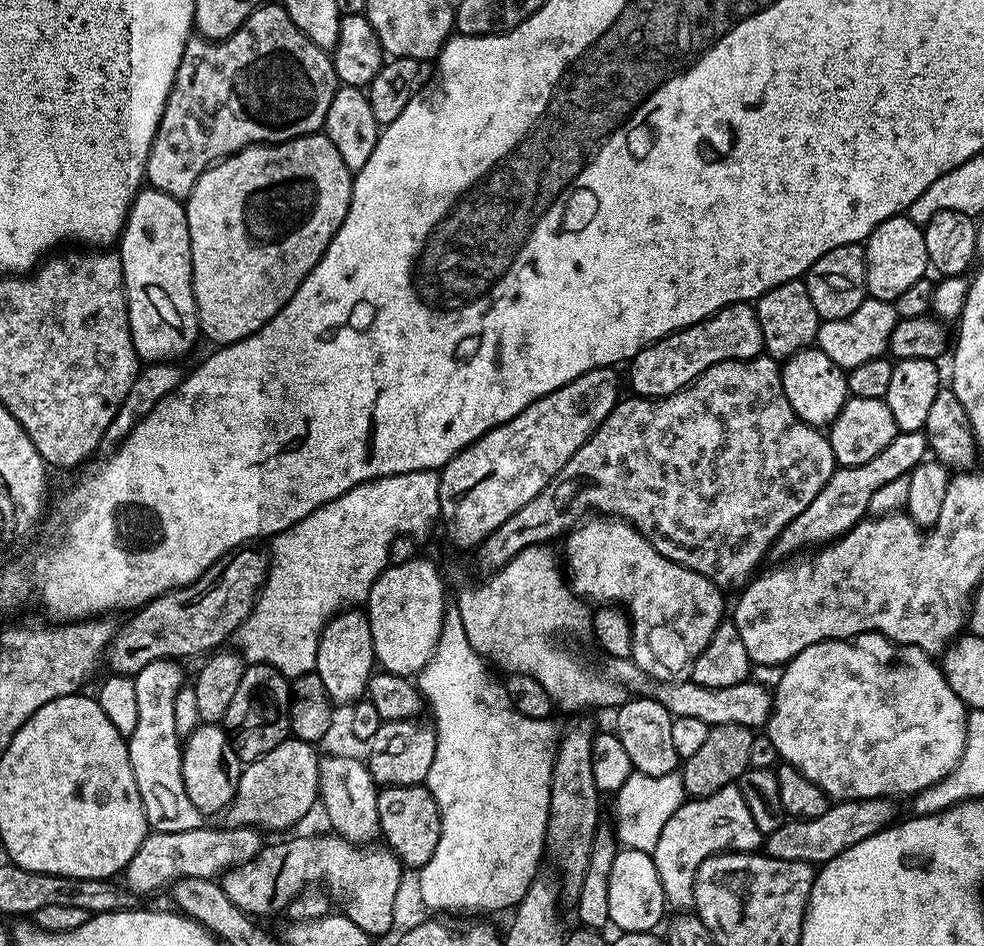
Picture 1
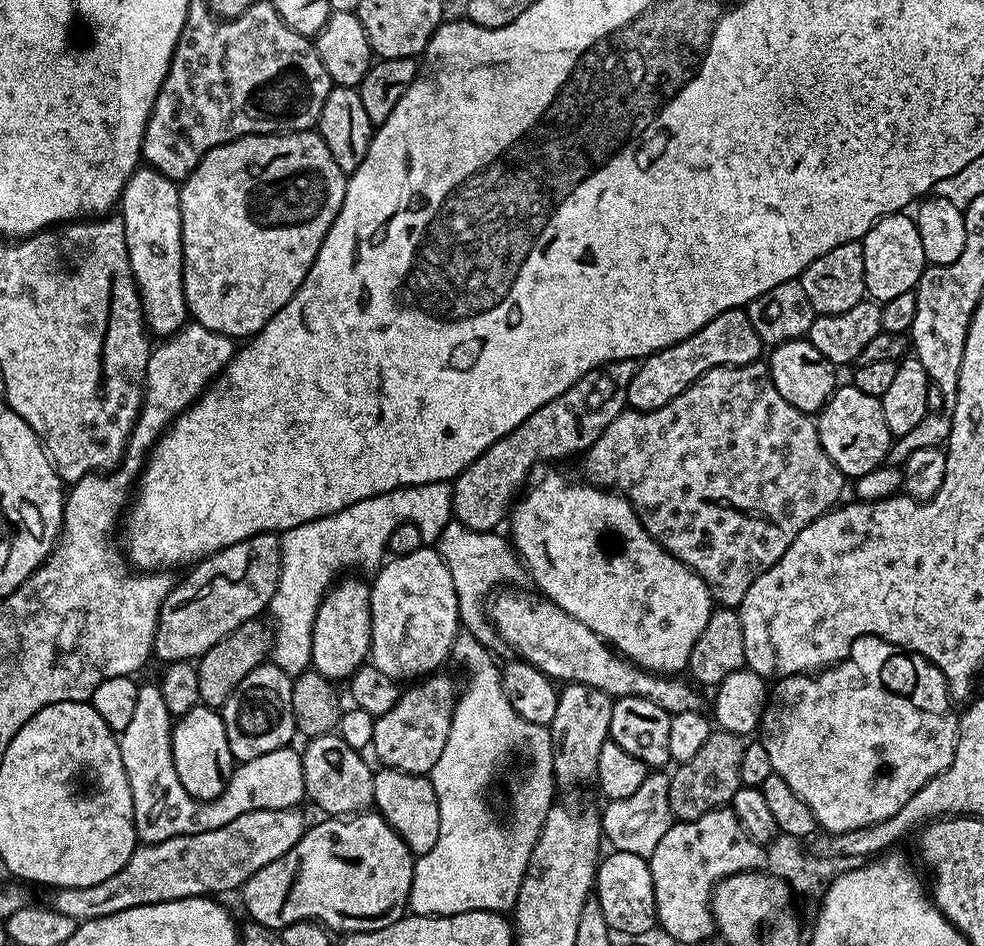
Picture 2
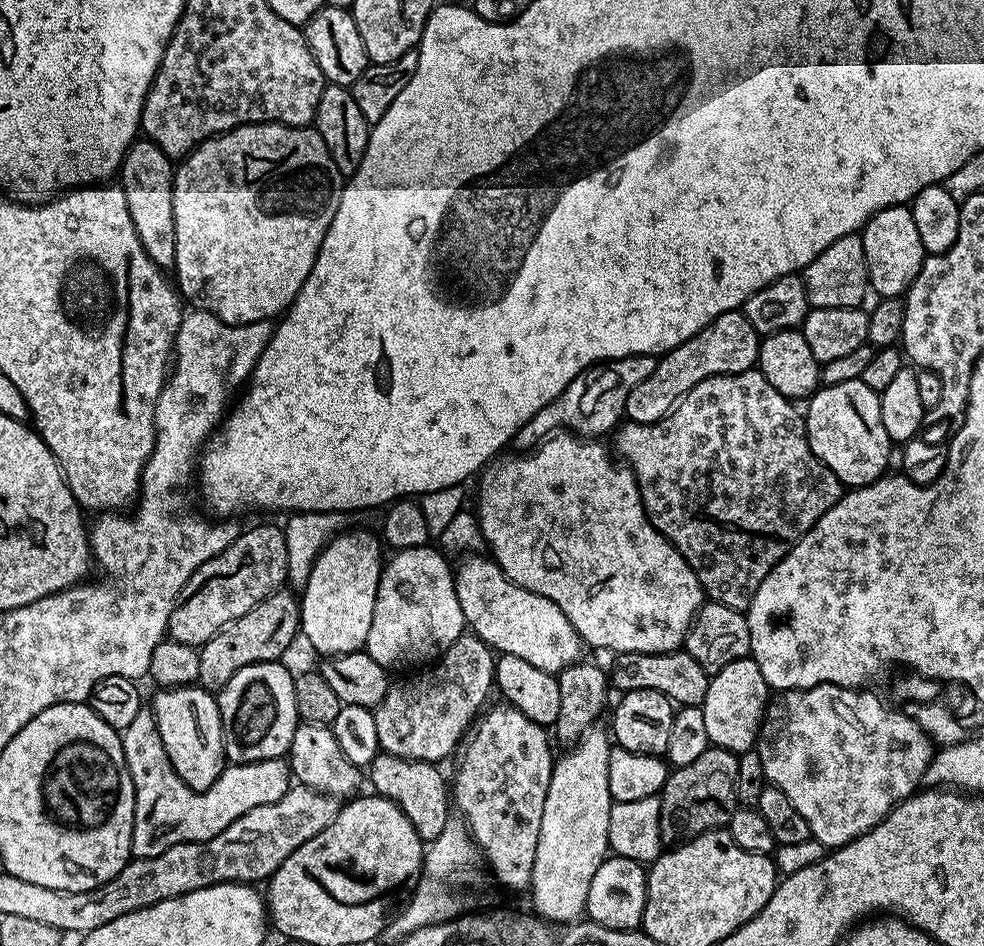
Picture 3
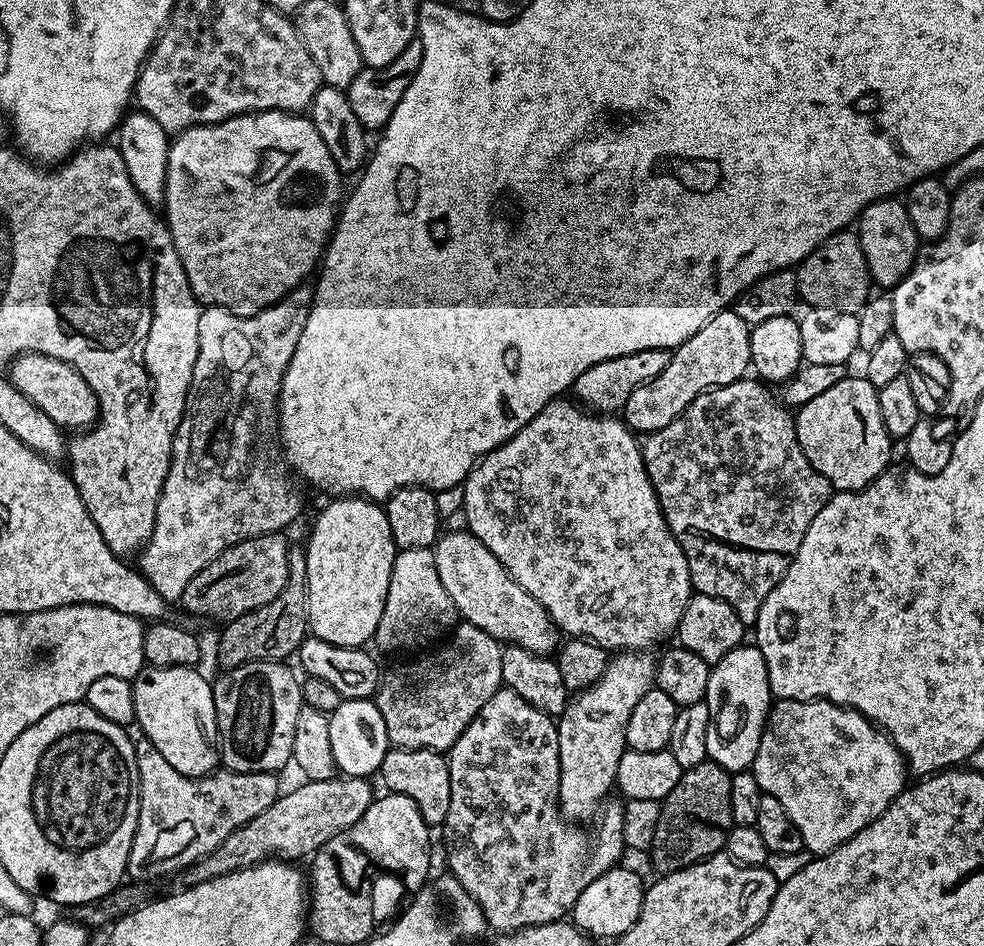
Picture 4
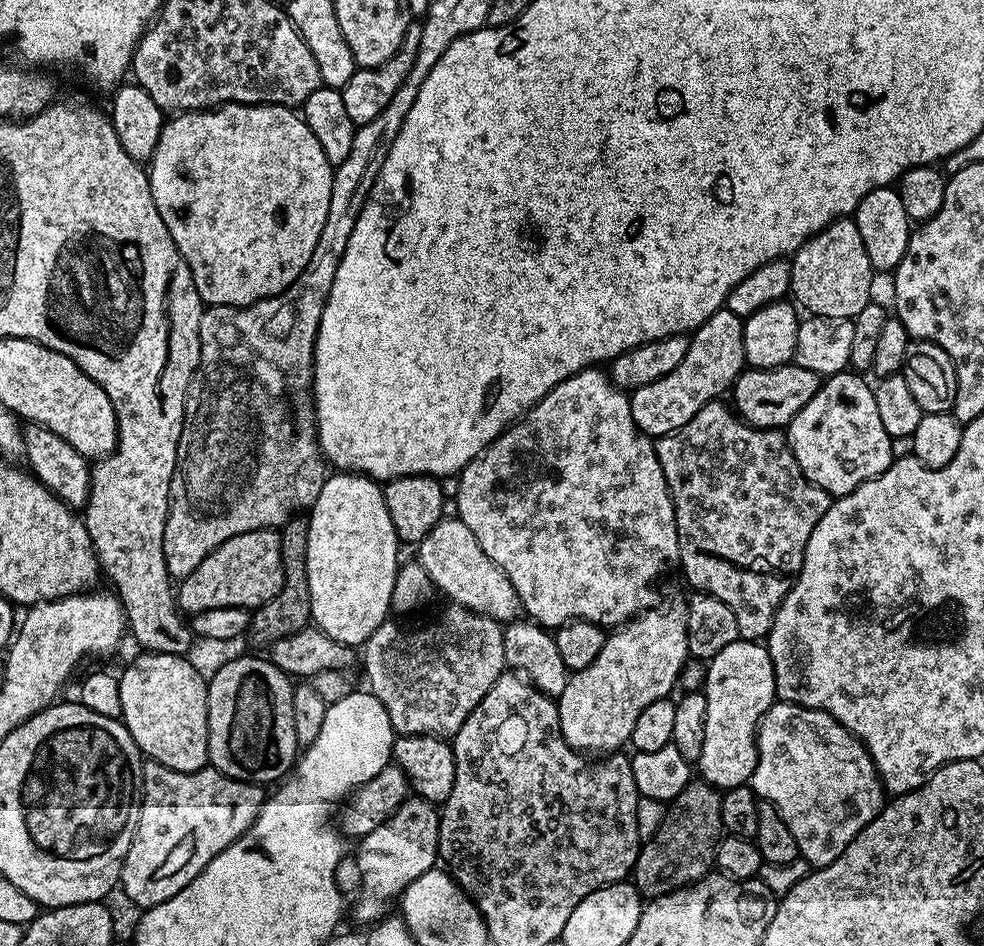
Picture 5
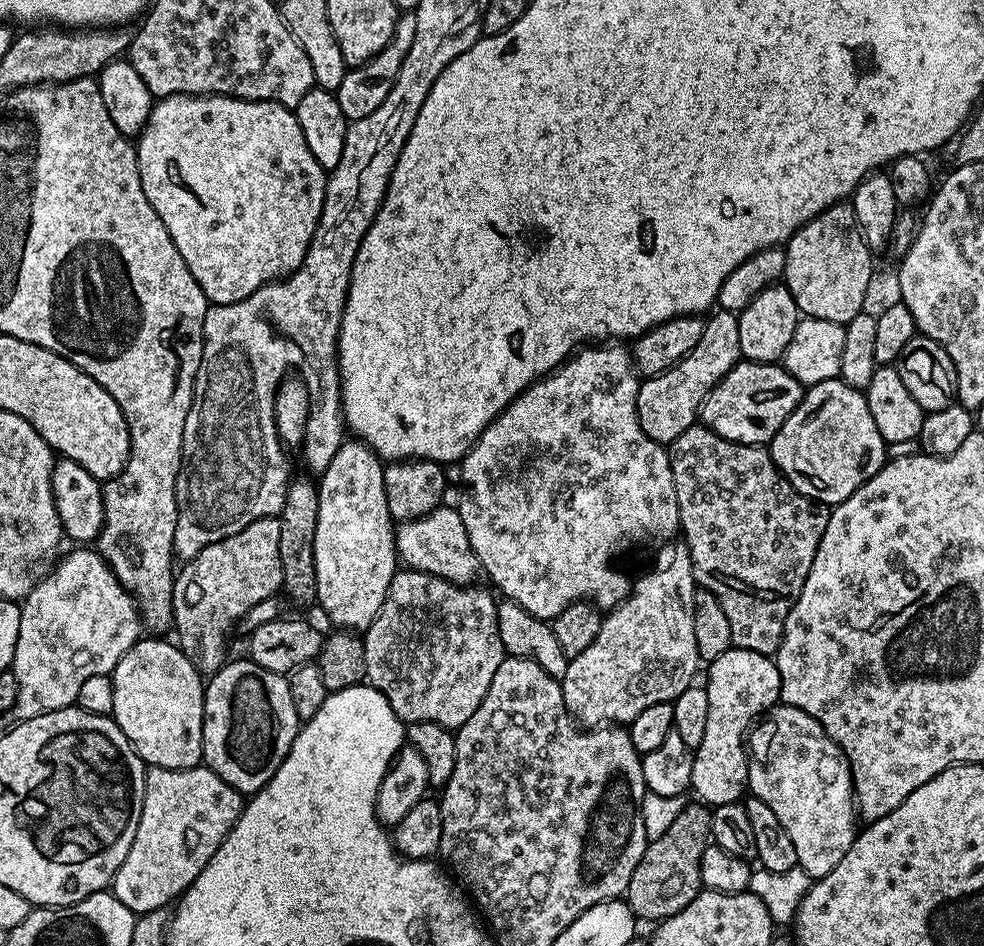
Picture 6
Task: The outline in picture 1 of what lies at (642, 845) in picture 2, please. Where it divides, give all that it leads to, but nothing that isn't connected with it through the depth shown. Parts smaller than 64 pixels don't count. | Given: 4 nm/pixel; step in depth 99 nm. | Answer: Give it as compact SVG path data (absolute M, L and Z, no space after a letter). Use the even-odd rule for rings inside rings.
M633 770L630 778L614 793L616 800L616 824L614 833L617 841L625 848L652 853L665 829L666 822L678 810L686 799L684 783L679 771L661 776L651 776Z

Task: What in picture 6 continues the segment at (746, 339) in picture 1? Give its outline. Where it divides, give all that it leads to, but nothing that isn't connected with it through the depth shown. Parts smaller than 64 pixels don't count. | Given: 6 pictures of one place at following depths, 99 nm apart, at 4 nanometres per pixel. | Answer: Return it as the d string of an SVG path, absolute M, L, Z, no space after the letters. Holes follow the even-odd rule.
M713 311L705 319L698 346L694 346L694 350L690 350L690 354L683 356L670 370L649 376L641 383L636 399L636 413L642 430L651 440L667 446L674 438L678 438L678 434L697 423L700 408L710 390L714 390L720 379L742 359L738 346L739 321L737 313Z

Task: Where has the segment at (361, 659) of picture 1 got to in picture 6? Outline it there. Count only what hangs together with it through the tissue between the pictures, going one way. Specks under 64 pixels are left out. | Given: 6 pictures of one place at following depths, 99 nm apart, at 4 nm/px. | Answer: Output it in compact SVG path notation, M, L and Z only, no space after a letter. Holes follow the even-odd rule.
M355 438L345 439L334 462L318 480L318 530L314 530L315 603L340 630L363 630L372 625L388 593L390 582L398 571L396 528L386 506L384 464L379 456Z

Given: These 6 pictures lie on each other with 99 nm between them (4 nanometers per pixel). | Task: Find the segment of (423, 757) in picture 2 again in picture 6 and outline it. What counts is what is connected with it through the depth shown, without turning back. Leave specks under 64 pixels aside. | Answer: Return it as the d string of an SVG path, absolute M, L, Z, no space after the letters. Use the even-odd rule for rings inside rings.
M398 570L390 582L388 593L374 618L374 622L370 627L363 629L362 639L366 650L367 683L383 694L386 702L390 702L390 710L394 710L394 714L399 720L403 720L405 725L414 722L438 722L438 726L455 730L466 722L466 718L470 718L470 714L474 714L474 710L478 710L478 706L482 706L482 698L486 698L486 690L490 690L490 682L494 682L494 674L498 671L498 666L502 666L506 653L502 646L502 638L498 634L497 597L491 591L488 593L486 589L476 587L451 584L448 580L438 578L429 572Z

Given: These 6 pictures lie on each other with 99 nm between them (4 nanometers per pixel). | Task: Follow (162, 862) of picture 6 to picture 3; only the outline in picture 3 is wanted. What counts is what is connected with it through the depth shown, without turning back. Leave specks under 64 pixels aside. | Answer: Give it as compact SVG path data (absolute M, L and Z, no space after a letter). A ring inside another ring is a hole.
M141 706L134 722L122 729L120 741L136 795L132 831L132 855L136 858L157 856L170 850L170 846L214 838L222 834L230 822L242 818L242 814L258 806L276 804L294 784L292 769L287 759L281 758L249 764L229 763L214 786L205 792L194 791L178 778L162 746L156 716L148 706Z

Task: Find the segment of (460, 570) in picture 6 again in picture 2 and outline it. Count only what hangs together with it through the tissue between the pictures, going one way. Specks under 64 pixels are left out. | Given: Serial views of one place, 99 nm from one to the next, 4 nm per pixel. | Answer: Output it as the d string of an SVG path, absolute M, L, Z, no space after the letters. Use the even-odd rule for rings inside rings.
M499 592L491 597L486 608L497 637L503 643L505 640L519 659L527 660L551 676L553 681L594 686L594 690L602 690L613 698L646 698L654 702L654 706L662 706L671 717L705 711L704 700L691 683L688 685L680 680L682 678L671 678L666 674L653 674L633 664L613 651L591 623L583 624L580 616L566 614L566 610L547 598L535 600L524 592Z

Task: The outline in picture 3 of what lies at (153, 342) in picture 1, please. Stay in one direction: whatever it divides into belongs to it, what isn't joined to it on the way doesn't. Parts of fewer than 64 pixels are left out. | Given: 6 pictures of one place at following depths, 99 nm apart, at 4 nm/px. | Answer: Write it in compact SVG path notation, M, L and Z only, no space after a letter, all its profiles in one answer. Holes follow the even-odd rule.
M140 138L133 143L124 155L123 165L118 173L126 194L126 206L130 206L130 218L134 218L134 230L138 230L138 238L153 262L165 270L176 263L176 235L174 234L174 198L172 197L173 161L154 141Z

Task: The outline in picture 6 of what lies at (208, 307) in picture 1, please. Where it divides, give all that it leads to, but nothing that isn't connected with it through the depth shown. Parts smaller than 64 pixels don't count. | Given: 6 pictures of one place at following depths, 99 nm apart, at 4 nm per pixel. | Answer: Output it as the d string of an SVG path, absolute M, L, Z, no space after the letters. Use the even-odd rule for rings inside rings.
M165 96L153 103L150 118L141 130L135 145L142 190L146 190L150 206L158 210L158 218L162 218L166 230L170 230L170 238L174 246L178 246L182 262L186 262L190 274L194 274L194 282L198 282L209 302L212 304L242 302L242 298L250 298L254 290L274 280L282 280L291 272L296 272L298 266L302 266L308 243L314 238L316 228L320 224L328 177L326 169L318 162L318 158L310 154L310 146L306 146L306 138L302 138L302 126L298 126L293 109L283 108L272 100L236 100L233 96Z

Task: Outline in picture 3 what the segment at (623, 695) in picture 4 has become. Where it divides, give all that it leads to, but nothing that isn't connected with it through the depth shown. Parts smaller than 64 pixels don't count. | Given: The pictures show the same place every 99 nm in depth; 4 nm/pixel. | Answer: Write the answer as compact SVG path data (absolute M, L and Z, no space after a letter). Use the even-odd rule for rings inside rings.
M593 726L567 749L564 757L552 765L550 786L546 790L546 802L542 806L542 826L538 830L538 846L534 850L534 870L532 871L531 911L541 920L557 926L573 923L585 915L590 894L590 882L598 866L608 859L610 849L610 810L613 806L610 794L610 750L614 747L609 733Z

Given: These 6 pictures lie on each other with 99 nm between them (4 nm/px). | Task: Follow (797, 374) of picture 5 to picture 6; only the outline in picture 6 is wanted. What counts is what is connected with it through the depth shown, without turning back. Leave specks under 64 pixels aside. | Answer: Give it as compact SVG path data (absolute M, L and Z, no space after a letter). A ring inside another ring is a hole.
M741 359L710 390L700 408L699 423L722 438L739 444L771 445L774 434L790 418L805 394L805 385L788 373L783 363L759 364Z

